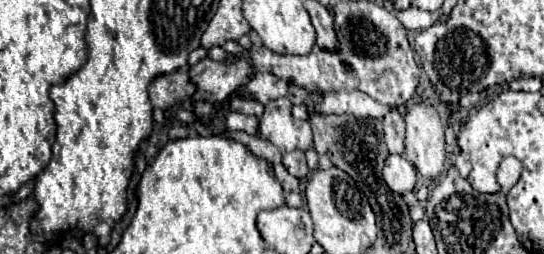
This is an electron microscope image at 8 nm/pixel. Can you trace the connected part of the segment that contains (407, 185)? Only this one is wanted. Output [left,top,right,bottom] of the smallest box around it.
[382,154,416,194]

